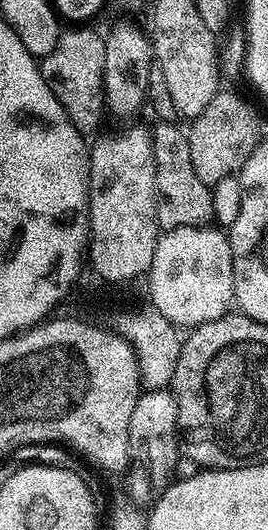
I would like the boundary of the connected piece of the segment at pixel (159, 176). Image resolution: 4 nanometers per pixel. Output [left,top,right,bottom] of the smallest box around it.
[151,123,213,230]

